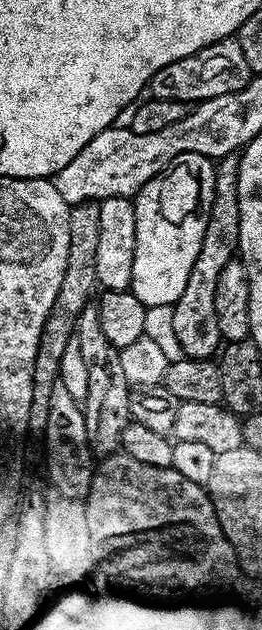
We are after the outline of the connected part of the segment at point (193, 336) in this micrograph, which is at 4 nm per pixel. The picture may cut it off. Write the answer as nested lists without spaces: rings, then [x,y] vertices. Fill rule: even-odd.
[[[238,155],[222,156],[215,164],[213,202],[209,210],[209,222],[205,226],[205,238],[201,238],[201,254],[197,254],[193,270],[189,270],[189,282],[185,282],[181,298],[177,298],[173,305],[173,330],[177,330],[178,341],[188,356],[214,357],[221,344],[217,326],[217,282],[221,278],[223,267],[234,259],[239,251],[241,206],[237,198],[238,177]]]

